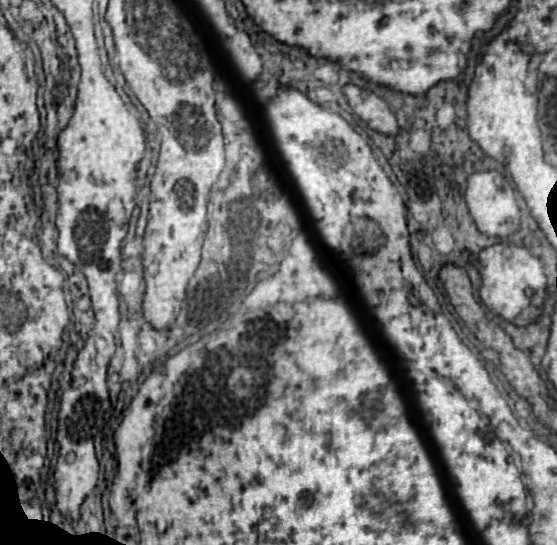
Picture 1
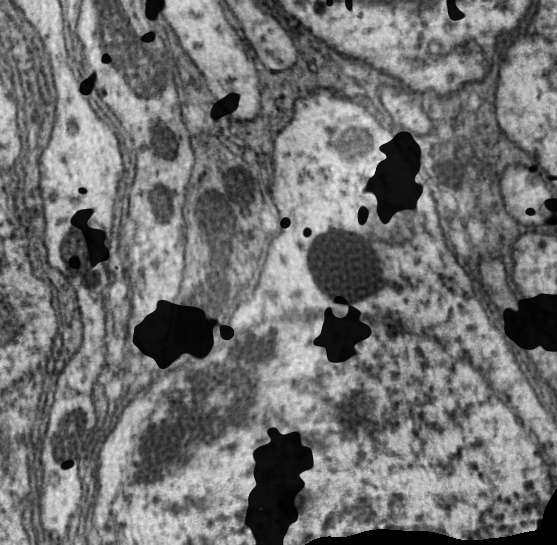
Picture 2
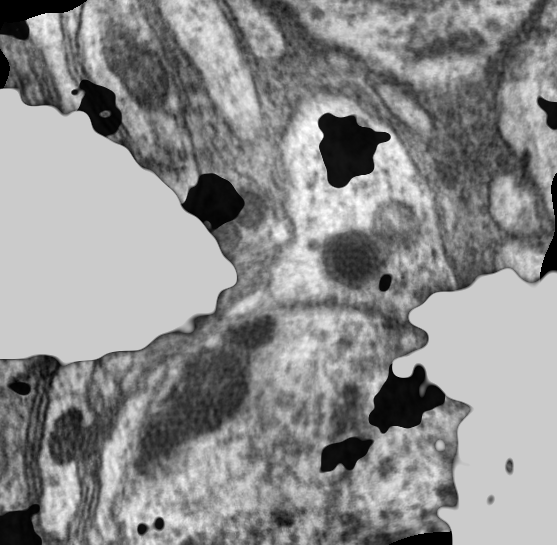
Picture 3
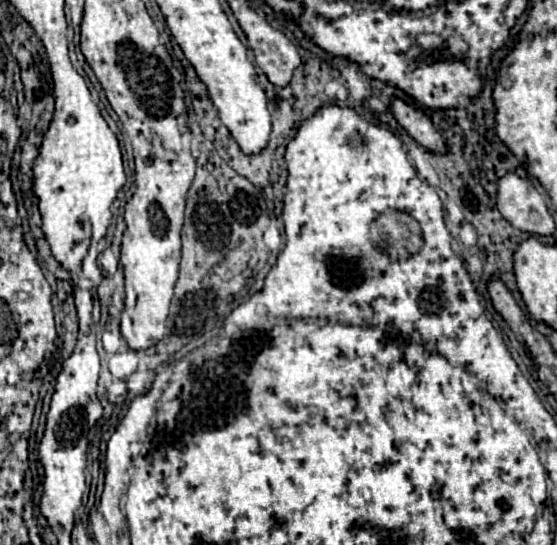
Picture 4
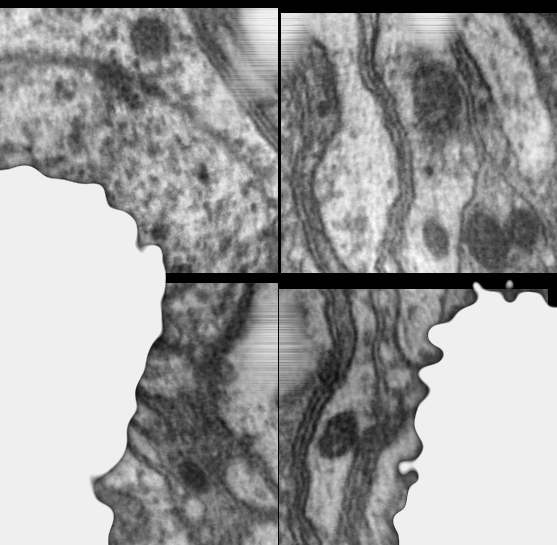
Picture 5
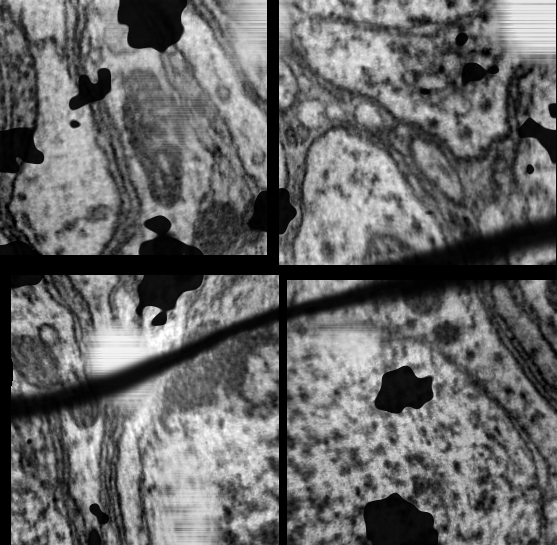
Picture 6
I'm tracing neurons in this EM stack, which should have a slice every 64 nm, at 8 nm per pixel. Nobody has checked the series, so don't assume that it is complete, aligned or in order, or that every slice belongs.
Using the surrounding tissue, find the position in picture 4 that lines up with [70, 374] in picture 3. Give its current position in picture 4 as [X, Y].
[75, 369]

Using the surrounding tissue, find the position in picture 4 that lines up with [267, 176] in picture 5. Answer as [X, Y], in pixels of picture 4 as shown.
[542, 445]

